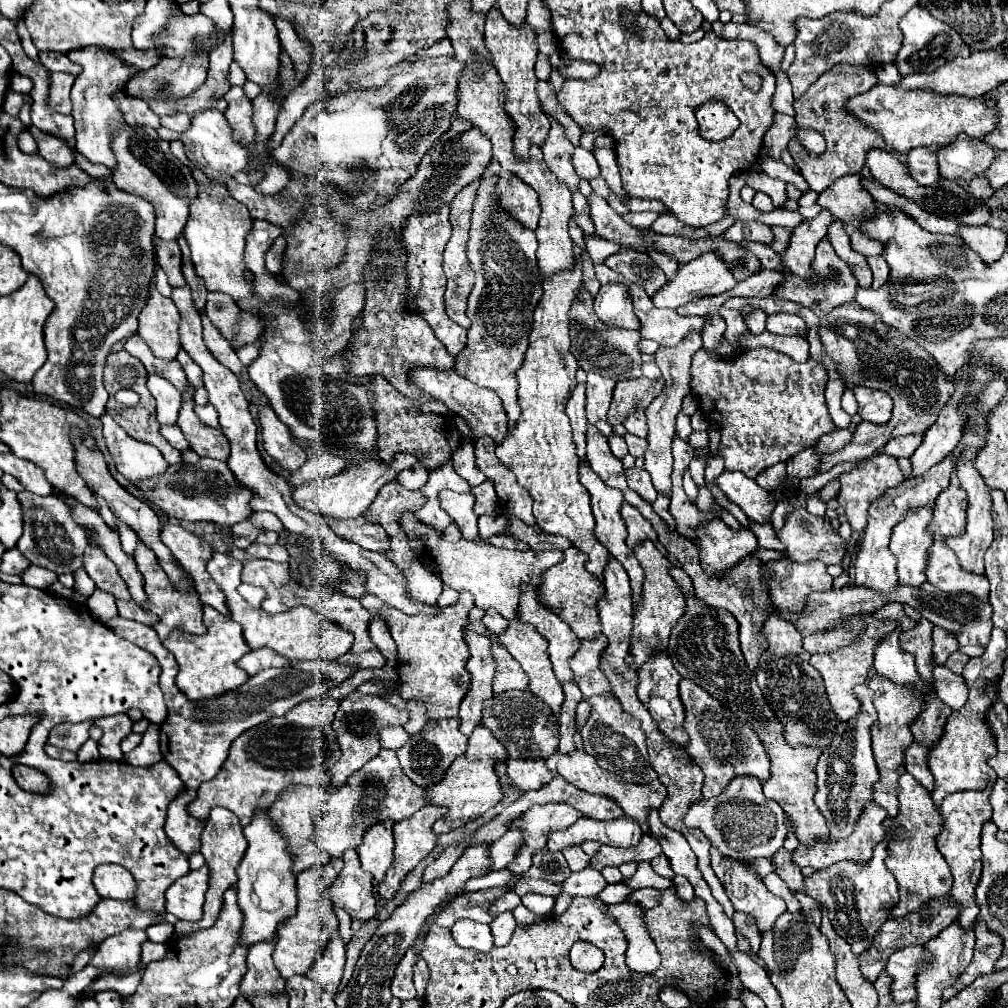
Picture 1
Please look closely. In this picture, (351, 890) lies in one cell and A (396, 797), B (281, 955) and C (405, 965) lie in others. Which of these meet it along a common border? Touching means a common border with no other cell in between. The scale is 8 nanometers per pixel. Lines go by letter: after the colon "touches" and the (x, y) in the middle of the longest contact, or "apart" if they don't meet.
A: touches (348, 849)
B: touches (326, 889)
C: apart

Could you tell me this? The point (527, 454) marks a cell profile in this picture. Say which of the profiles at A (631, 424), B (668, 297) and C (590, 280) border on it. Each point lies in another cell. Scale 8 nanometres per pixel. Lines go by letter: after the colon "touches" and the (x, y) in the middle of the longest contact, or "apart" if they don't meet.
A: apart
B: apart
C: touches (581, 268)

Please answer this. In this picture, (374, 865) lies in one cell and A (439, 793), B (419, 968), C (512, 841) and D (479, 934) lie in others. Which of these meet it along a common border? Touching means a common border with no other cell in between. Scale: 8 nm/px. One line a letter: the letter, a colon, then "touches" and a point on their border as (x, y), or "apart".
A: apart
B: apart
C: apart
D: apart

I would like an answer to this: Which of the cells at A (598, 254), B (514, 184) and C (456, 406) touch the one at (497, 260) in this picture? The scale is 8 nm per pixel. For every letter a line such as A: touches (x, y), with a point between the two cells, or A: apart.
A: apart
B: touches (504, 209)
C: touches (487, 389)

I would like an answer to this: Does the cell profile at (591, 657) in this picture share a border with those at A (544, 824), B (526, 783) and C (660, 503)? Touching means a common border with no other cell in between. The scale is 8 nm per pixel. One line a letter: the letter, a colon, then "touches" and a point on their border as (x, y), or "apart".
A: apart
B: apart
C: apart

